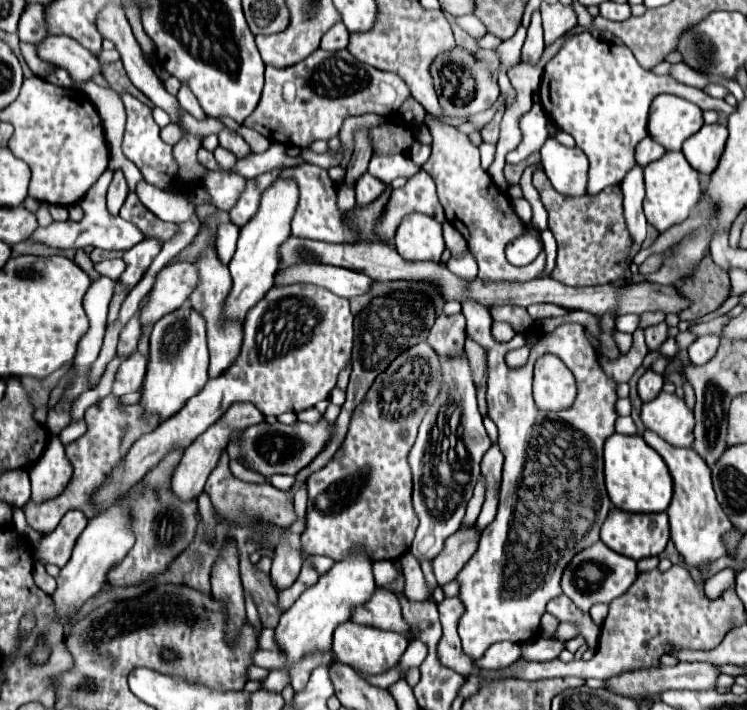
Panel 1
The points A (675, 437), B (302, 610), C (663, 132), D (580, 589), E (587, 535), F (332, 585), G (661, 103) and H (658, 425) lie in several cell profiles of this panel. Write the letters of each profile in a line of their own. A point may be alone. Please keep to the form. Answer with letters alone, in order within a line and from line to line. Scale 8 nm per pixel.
A H
B F
C G
D
E

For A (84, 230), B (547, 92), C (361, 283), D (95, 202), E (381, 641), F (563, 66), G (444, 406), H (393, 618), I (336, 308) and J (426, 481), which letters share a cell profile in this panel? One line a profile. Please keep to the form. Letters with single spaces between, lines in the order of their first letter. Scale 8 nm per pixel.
A D
B F
C
E
G J
H
I

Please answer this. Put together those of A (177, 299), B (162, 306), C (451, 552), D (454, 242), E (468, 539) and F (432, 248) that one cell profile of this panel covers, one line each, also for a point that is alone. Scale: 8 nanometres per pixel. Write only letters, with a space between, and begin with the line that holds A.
A B
C E
D
F

